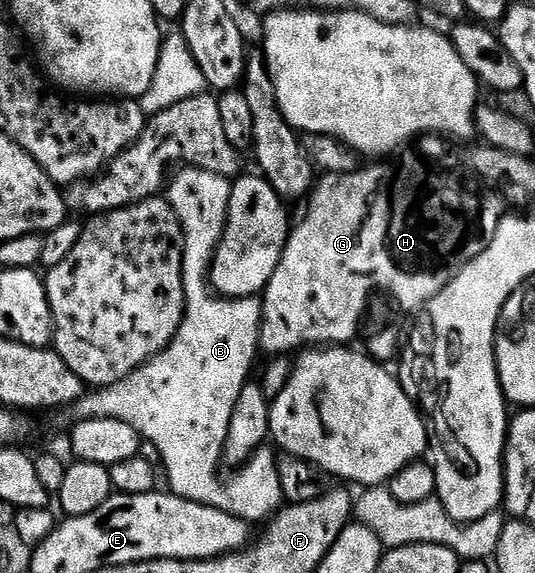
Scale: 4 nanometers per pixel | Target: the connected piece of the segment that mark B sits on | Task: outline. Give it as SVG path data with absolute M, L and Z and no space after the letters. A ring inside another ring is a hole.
M181 168L172 178L168 183L170 186L167 200L179 220L182 232L185 233L181 269L185 289L185 318L167 349L159 352L150 362L145 362L135 372L131 372L131 376L121 382L90 389L81 399L79 409L86 419L114 418L125 421L137 430L144 441L155 444L155 448L159 448L164 477L165 474L169 477L168 489L180 498L214 506L223 512L239 516L250 524L261 521L264 523L272 519L283 506L277 471L278 455L272 454L269 448L262 448L254 452L244 466L230 473L233 475L226 482L221 482L217 475L217 465L220 467L223 462L231 412L235 412L235 400L239 400L239 392L243 392L243 388L250 381L249 373L253 370L253 361L259 355L261 345L261 298L222 298L211 289L209 281L209 270L213 266L213 257L225 231L229 202L235 196L235 190L229 187L232 186L230 179L215 176L206 170Z

